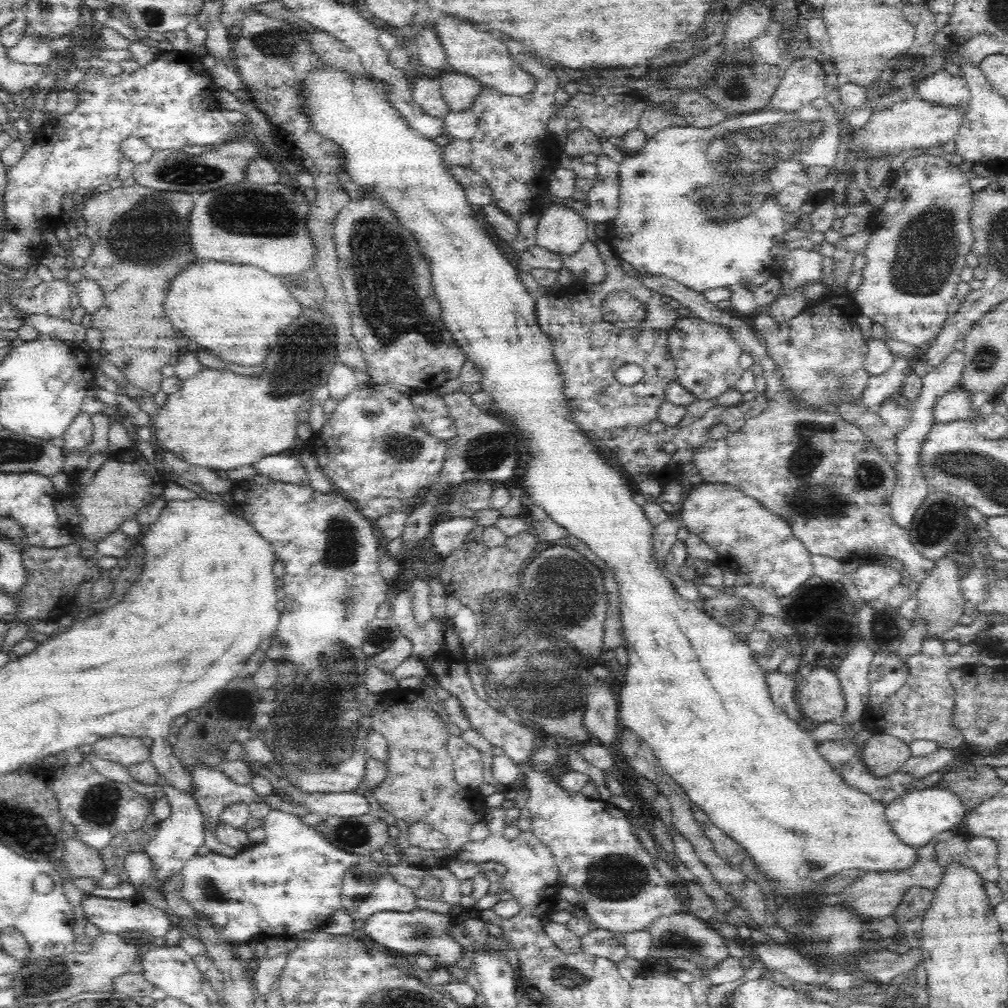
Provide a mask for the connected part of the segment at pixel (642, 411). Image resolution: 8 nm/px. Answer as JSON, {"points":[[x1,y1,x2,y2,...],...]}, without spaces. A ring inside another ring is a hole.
{"points":[[599,238,595,244,605,262,606,279,599,284,586,284,588,290,580,288,578,294,569,282,562,292,556,290,540,296,535,300,537,321,553,342,558,366,565,378,567,402,582,429,599,434,614,428,646,428,659,421,660,407,668,401,665,390,675,382,675,360,667,349,667,338,681,317,663,295,644,287,638,279,622,271,620,258,612,245],[614,290,625,290,647,304,643,325,624,330,604,320,600,304,606,294],[627,364,638,364,644,373,642,380,634,386,622,386,614,380,614,373]]}

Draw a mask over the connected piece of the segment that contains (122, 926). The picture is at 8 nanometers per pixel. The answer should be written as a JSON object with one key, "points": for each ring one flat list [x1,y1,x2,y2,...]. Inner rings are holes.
{"points":[[86,895,83,900,83,912,86,921,92,922,101,932,111,932,112,934,120,934,129,929,147,929,150,930,152,936,163,935,173,936,173,925,175,921,168,916,164,910,156,906,149,905,145,901,117,900,105,897,94,897]]}

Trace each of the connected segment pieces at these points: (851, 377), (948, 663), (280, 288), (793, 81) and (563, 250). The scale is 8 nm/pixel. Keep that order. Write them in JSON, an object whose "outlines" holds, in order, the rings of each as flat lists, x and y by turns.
{"outlines":[[[835,247,826,264,826,272,833,276,836,285,822,280,826,291,817,304,807,306,798,316,783,325,776,325,768,312,758,313,749,320,757,337,764,341,767,354,782,377,782,387,796,402,806,405,796,409,822,411,832,404,860,403,871,374,864,368,867,342,860,333,856,318,860,312,853,297,847,291,848,278,853,274,853,260,858,252]],[[925,640,922,650,915,656,910,658,908,663,909,676,906,683,895,693,892,694,886,702,881,706,882,710,876,712,876,720,884,720,884,722,868,722,866,728,870,730,878,730,881,733,888,733,896,738,900,738,910,744,914,741,934,741,937,742,942,748,954,751,958,746,964,744,962,735,958,729,952,725,952,710,954,708,954,699,956,697,955,691,949,682,949,671,961,667,962,665,972,665,979,662,979,653,981,652,978,644,970,642,964,644,956,654,946,654,935,640]],[[194,262,170,282,170,290,164,300,166,316,172,326,182,332,183,340,194,340,198,346,210,350,221,360,240,366,259,366,266,360,268,348,276,342,278,334,292,324,300,314,300,304,278,276,261,267,224,262]],[[812,57,794,59,785,63,784,71,782,82,778,85,772,100,769,102,769,108,772,108,772,110,782,110,788,113,799,111,805,106,812,105,812,101,816,98,825,96,826,73,824,73,822,64,816,59]],[[550,202,534,220,536,246,560,255,572,256,588,238,587,222,566,205]]]}

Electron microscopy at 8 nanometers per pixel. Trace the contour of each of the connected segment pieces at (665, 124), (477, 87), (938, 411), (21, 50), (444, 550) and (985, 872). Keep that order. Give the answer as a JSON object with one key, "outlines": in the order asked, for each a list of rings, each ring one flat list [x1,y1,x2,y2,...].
{"outlines":[[[651,104,641,116,639,130,645,135,648,144,658,132,662,132,670,126,687,127,682,115,675,111,670,104]],[[444,69,440,78,441,92,451,110,466,110,482,90,481,84,472,77]],[[954,388,941,396,932,408,933,423,946,424,971,419,975,414,970,412,971,394,962,388]],[[26,36,15,47,7,50,8,58,24,64,46,64,52,58,52,41,53,38,45,36]],[[453,517,451,519,436,519,429,536,430,548,436,559,442,560,452,550,466,541,466,535,476,527,472,518]],[[976,836,967,842,966,863,969,864,984,880,997,883,1001,872,997,865,999,850,995,840,987,836]]]}

